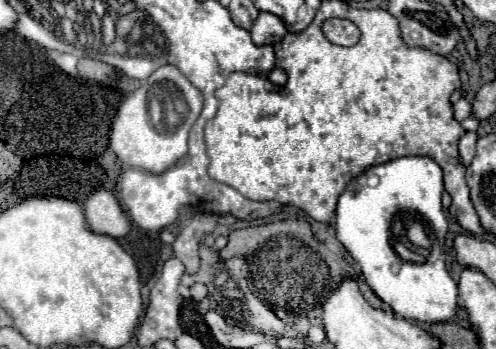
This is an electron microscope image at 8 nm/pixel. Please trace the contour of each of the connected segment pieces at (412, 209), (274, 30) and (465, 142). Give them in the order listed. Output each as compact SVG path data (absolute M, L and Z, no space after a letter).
M404 156L396 158L390 162L384 162L380 166L374 166L360 174L348 188L342 192L336 208L336 236L338 240L346 246L346 250L352 254L352 258L360 264L362 274L366 284L372 288L372 292L388 304L394 314L406 318L406 320L416 320L424 324L436 324L436 322L452 322L458 318L458 286L448 274L444 260L438 258L436 262L406 262L402 260L396 250L390 244L390 228L392 222L398 214L416 214L422 216L434 234L436 244L444 244L444 236L448 232L448 222L442 212L442 192L444 192L444 180L442 180L442 170L432 158L422 158L422 156Z
M260 12L250 32L252 32L252 42L256 46L274 46L280 44L282 38L286 36L284 22L278 16L272 16L270 12Z
M466 132L462 138L460 138L460 144L458 144L458 152L460 152L460 160L464 166L468 166L474 158L474 148L476 148L476 132Z

